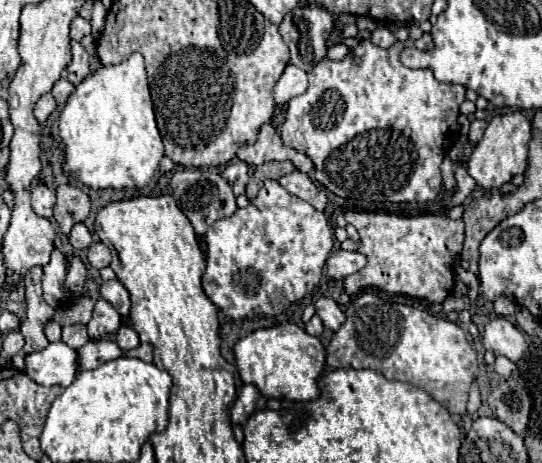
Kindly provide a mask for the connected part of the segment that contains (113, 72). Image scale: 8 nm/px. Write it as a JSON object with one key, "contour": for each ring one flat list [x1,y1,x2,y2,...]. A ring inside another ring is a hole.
{"contour":[[135,52,115,66,99,64,65,102,59,132,67,150,67,168,89,188,141,188,159,168,163,142,157,130,145,58]]}

